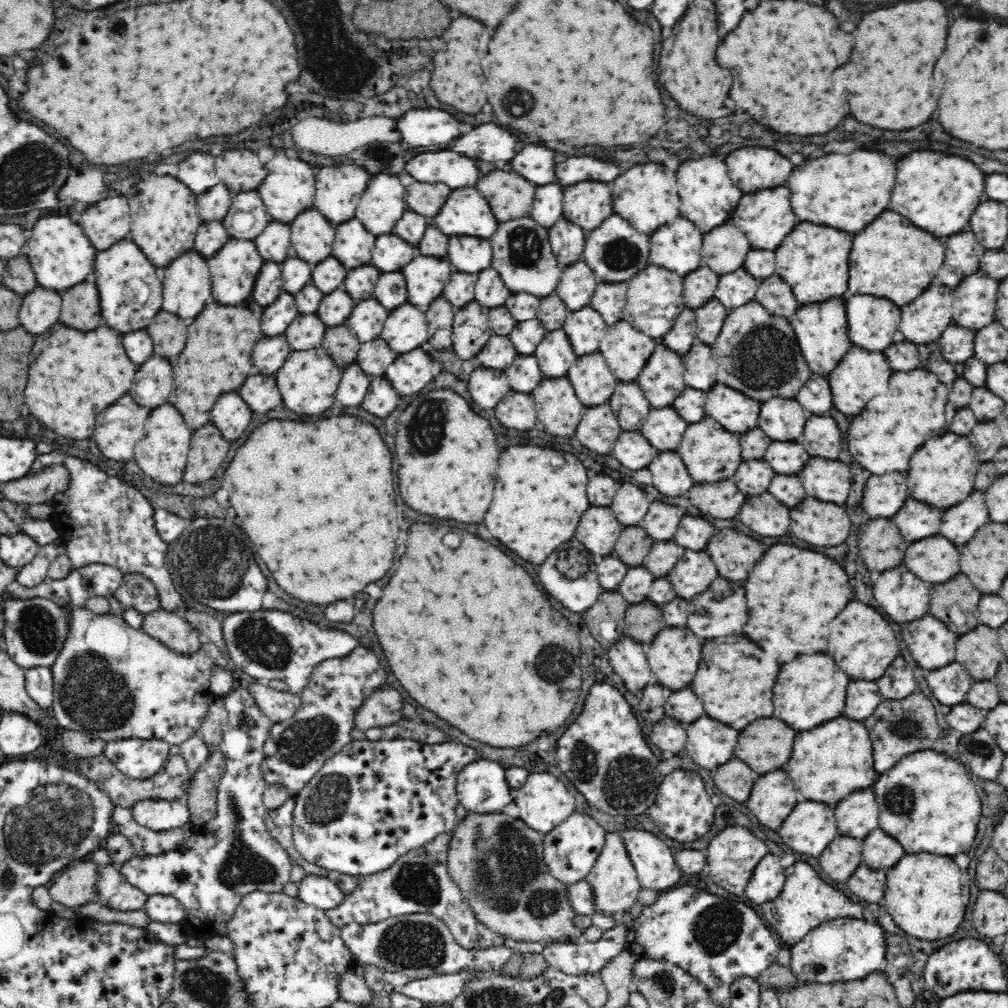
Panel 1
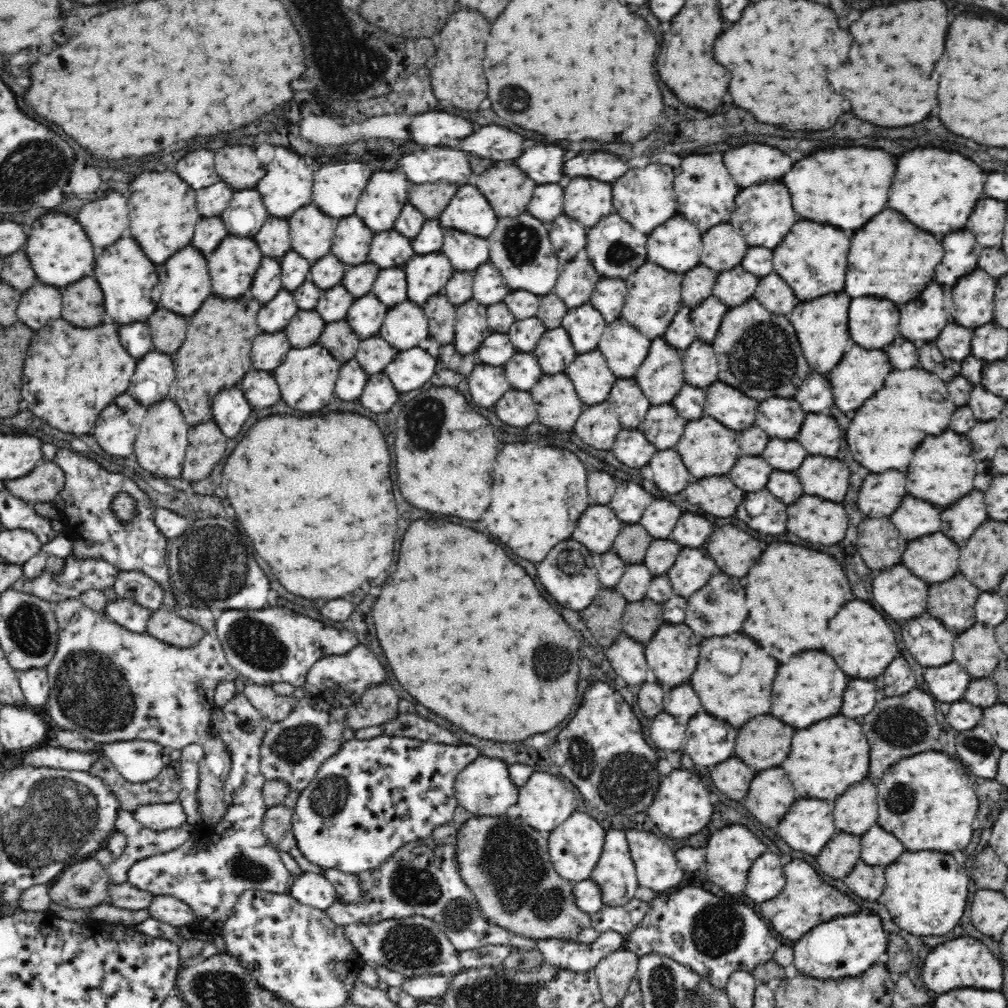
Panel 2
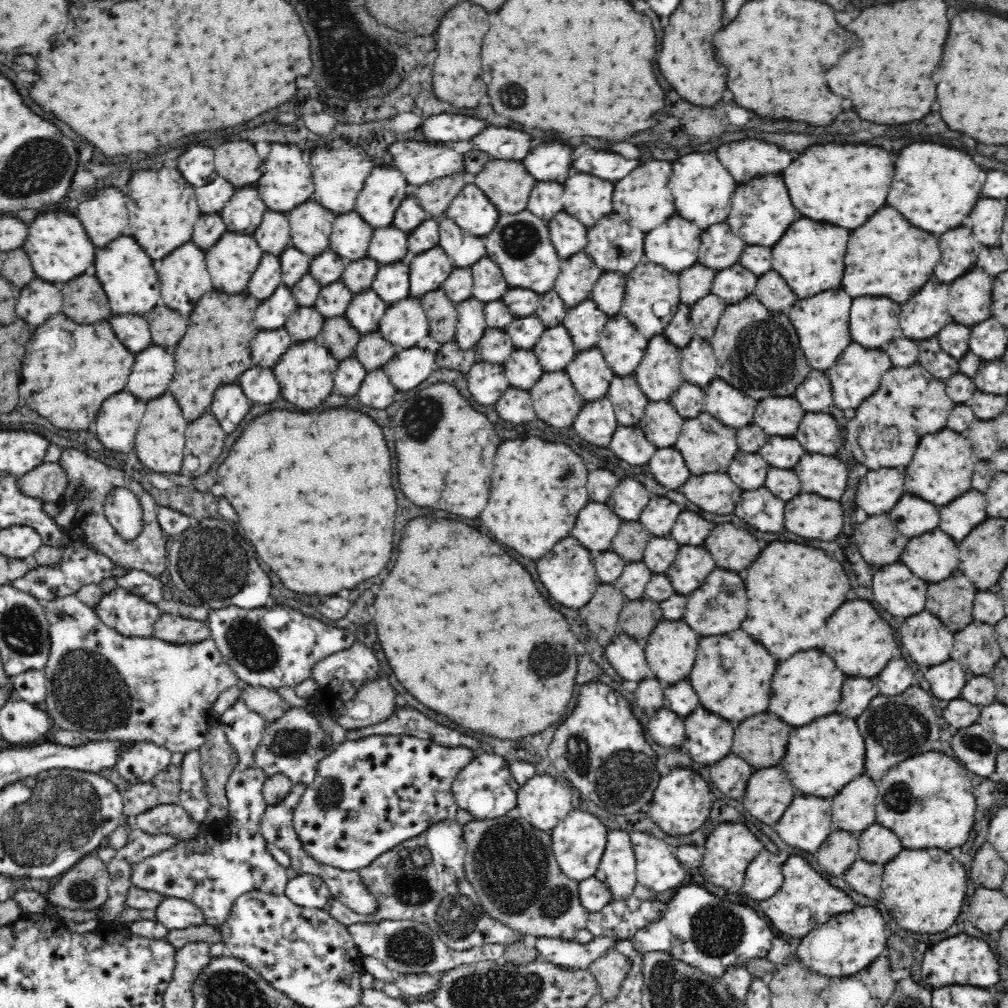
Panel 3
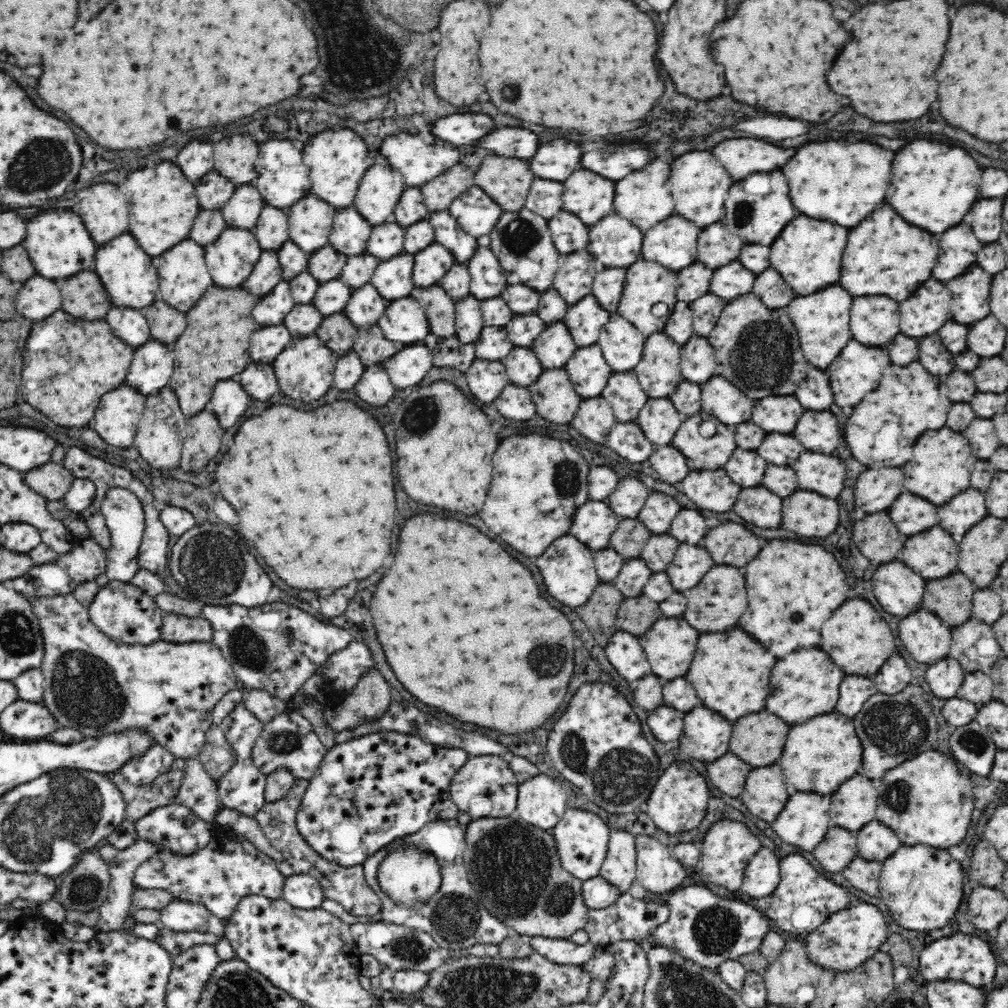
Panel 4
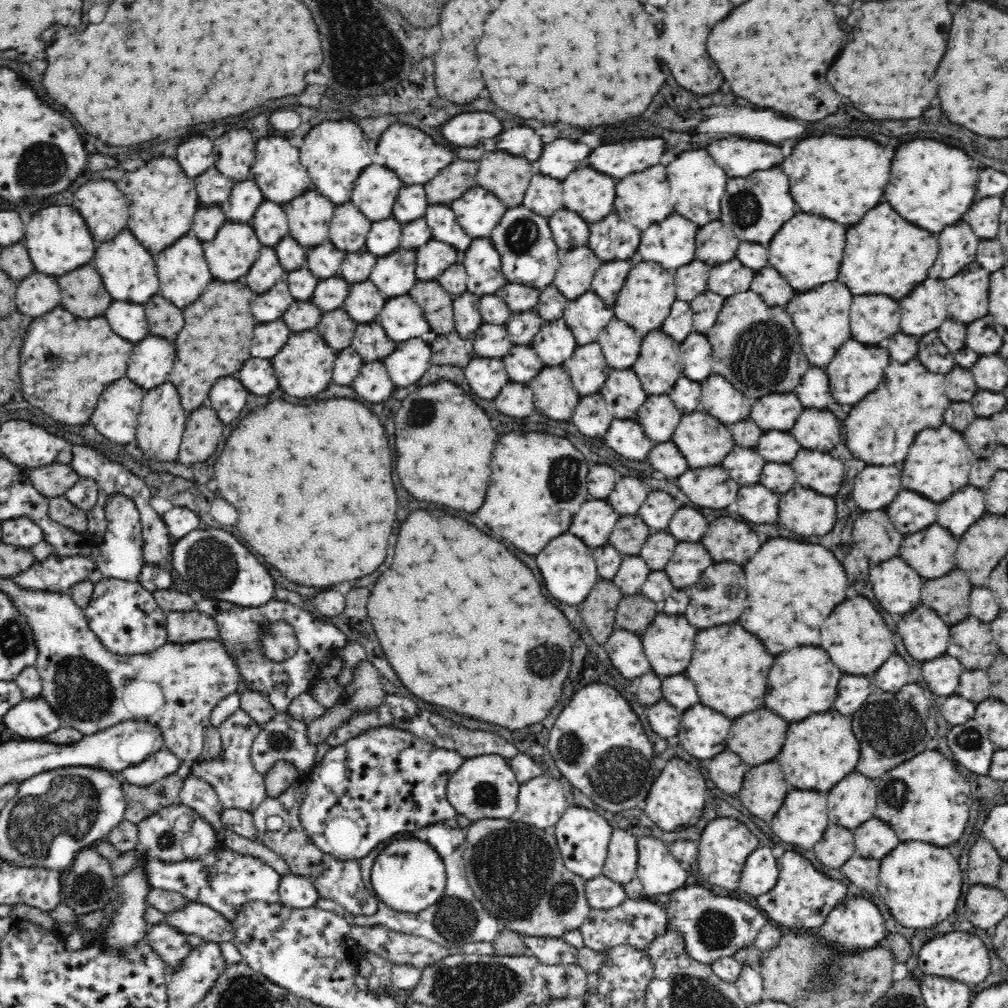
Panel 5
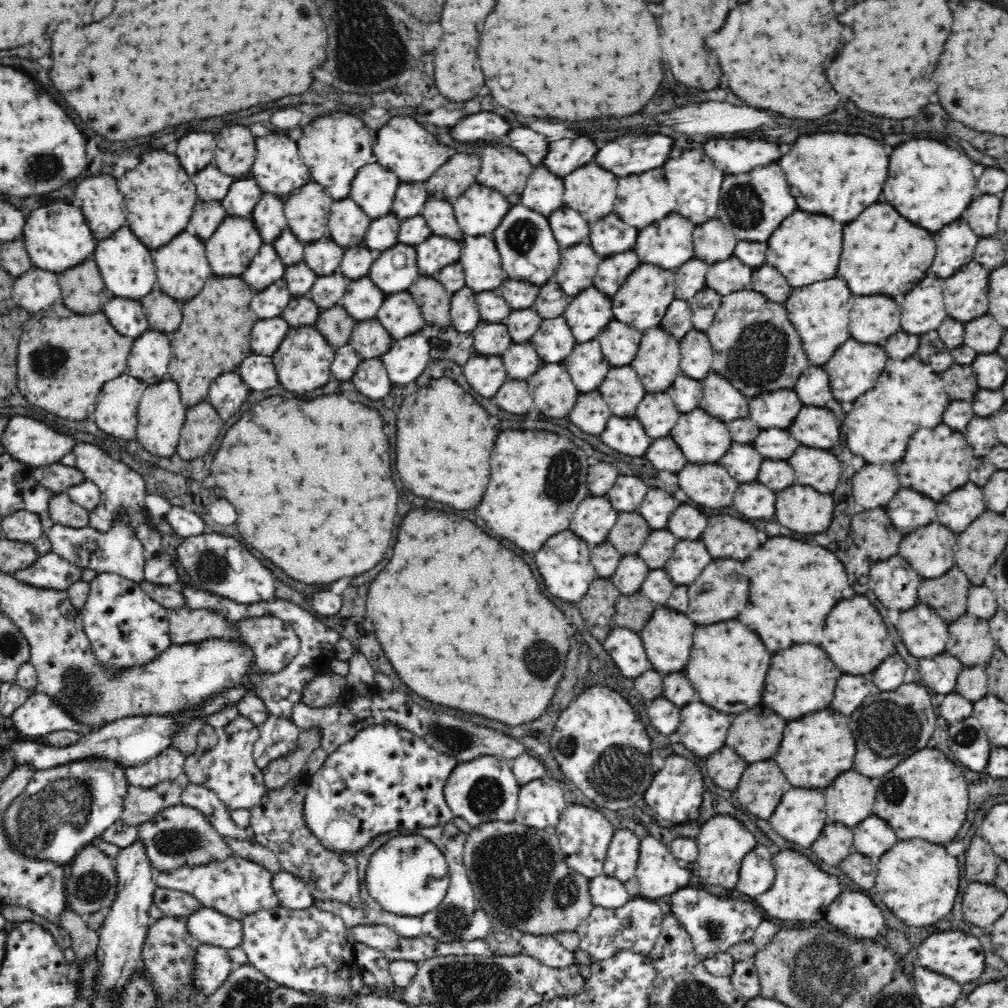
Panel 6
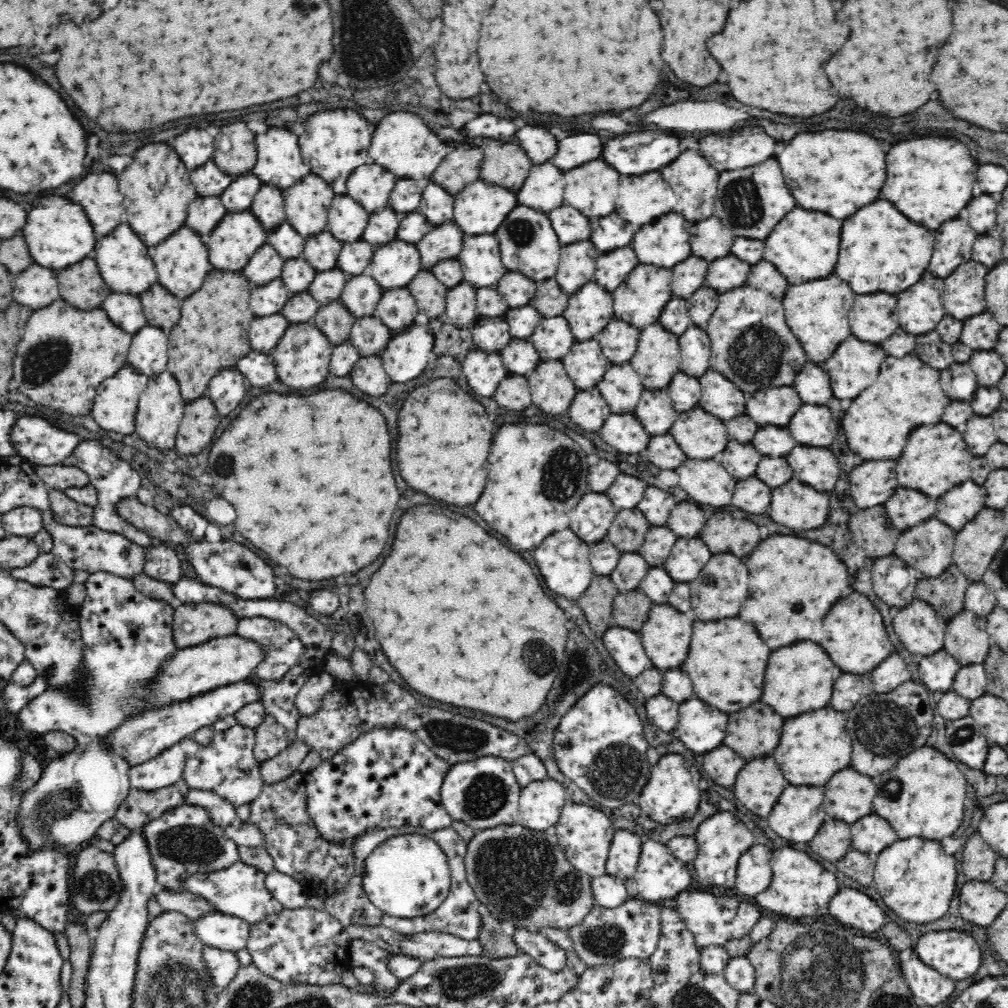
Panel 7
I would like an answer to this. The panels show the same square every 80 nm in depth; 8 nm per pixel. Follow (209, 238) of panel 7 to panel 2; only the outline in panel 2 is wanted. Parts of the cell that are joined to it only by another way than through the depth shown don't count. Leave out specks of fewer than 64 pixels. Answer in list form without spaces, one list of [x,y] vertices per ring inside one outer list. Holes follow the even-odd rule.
[[[229,234],[219,244],[220,246],[216,246],[214,252],[206,254],[210,276],[212,276],[214,294],[218,294],[222,298],[238,298],[250,288],[252,279],[255,278],[255,273],[259,270],[262,262],[262,251],[252,237]]]

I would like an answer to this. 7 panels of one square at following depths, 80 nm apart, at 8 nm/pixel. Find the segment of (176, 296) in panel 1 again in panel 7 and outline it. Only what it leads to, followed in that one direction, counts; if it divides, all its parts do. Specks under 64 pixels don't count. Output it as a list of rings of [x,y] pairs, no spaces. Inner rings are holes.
[[[186,226],[176,230],[176,234],[172,234],[168,240],[160,242],[160,246],[152,246],[148,250],[152,250],[152,260],[158,270],[158,282],[178,298],[194,294],[202,286],[206,274],[212,270],[204,242],[200,240],[200,236],[194,230],[190,230]]]

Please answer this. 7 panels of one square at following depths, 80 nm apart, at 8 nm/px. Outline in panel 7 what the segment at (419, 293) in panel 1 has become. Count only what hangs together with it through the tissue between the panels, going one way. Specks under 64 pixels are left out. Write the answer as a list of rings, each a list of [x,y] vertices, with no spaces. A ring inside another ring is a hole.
[[[454,220],[434,224],[428,234],[415,243],[420,251],[424,270],[430,271],[436,262],[446,258],[456,259],[462,250],[464,236],[465,232]]]

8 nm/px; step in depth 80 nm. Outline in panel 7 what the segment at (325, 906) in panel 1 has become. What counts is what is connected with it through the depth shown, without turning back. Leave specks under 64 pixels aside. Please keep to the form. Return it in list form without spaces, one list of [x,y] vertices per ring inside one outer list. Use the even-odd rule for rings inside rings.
[[[274,869],[265,876],[264,885],[270,895],[288,910],[306,907],[307,895],[294,878]]]

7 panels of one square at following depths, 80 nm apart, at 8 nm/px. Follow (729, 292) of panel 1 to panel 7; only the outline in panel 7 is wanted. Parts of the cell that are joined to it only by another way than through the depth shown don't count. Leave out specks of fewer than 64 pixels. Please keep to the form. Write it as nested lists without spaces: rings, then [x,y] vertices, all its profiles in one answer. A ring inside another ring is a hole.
[[[730,254],[720,260],[710,262],[706,284],[722,294],[736,286],[742,286],[746,282],[748,272],[750,272],[750,264],[740,262],[736,256]]]

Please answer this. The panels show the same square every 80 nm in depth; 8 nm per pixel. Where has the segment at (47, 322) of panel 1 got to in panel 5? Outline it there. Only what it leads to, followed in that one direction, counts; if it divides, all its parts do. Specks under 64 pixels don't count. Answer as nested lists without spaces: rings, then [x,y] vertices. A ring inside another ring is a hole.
[[[34,272],[17,282],[13,299],[16,310],[30,317],[40,317],[60,304],[60,288],[54,276]]]

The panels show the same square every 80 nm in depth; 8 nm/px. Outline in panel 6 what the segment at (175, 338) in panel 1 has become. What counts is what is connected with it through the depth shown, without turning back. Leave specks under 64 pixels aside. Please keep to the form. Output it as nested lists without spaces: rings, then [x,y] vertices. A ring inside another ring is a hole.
[[[155,288],[150,294],[139,298],[139,301],[146,315],[149,329],[172,334],[180,326],[182,322],[180,304],[172,300],[170,296],[166,296],[164,292]]]

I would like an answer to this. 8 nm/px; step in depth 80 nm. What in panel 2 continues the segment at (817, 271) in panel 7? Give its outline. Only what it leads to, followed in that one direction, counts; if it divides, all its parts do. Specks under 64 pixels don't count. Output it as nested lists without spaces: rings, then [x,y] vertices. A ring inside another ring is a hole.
[[[800,220],[792,226],[792,230],[786,234],[784,242],[774,248],[774,270],[792,286],[794,294],[800,300],[812,300],[828,292],[842,292],[844,290],[844,276],[846,276],[846,256],[850,248],[850,238],[844,230],[836,230],[834,226],[820,226],[810,220]]]

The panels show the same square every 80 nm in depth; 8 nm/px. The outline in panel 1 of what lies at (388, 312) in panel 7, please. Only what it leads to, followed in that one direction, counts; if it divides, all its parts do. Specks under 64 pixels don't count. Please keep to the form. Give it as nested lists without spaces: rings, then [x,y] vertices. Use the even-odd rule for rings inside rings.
[[[410,302],[389,312],[379,337],[397,354],[421,348],[429,340],[428,323],[423,308]]]

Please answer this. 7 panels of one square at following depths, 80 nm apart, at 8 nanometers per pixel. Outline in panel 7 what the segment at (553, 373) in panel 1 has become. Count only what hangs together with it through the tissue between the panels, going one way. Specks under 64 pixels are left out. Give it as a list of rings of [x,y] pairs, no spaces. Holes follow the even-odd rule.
[[[563,315],[544,318],[528,340],[536,346],[542,360],[560,360],[574,345],[573,332]]]

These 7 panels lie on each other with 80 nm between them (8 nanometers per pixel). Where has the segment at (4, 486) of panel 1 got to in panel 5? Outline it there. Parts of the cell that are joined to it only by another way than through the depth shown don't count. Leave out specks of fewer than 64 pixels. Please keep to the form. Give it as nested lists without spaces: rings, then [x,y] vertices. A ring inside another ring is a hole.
[[[58,461],[31,469],[29,477],[34,488],[49,498],[64,495],[68,488],[81,479],[71,465]]]

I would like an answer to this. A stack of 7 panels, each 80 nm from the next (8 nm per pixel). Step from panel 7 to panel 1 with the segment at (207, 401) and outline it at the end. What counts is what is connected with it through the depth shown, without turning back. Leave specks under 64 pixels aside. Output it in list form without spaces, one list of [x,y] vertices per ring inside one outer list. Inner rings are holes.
[[[212,422],[192,431],[183,480],[192,484],[204,484],[220,464],[224,462],[230,441],[223,437],[220,429]]]

